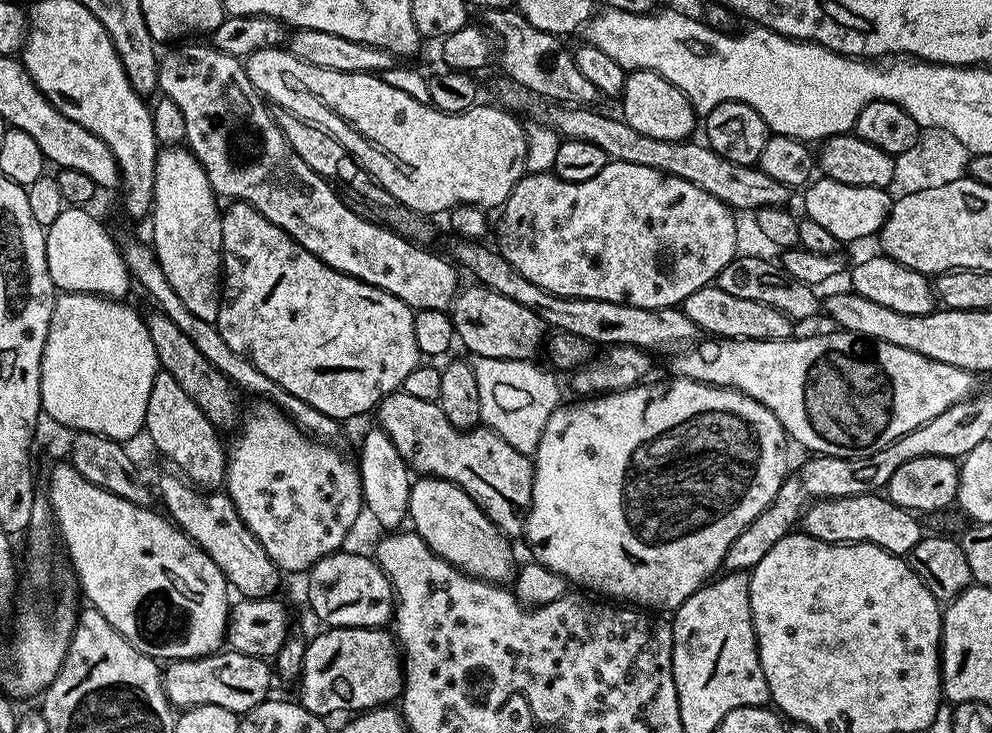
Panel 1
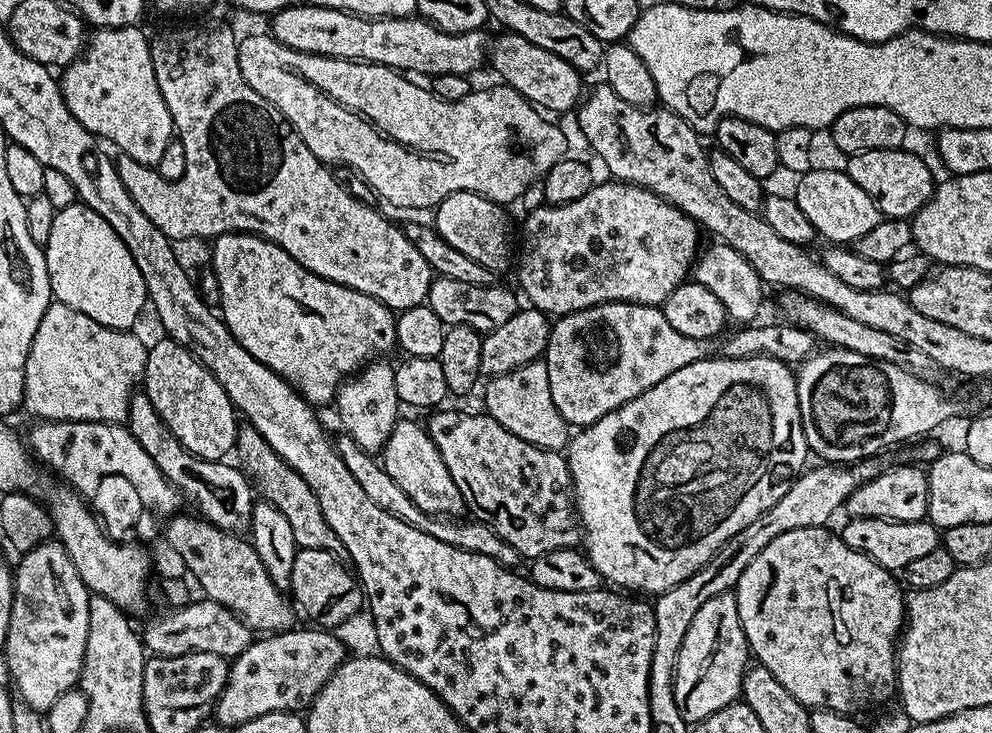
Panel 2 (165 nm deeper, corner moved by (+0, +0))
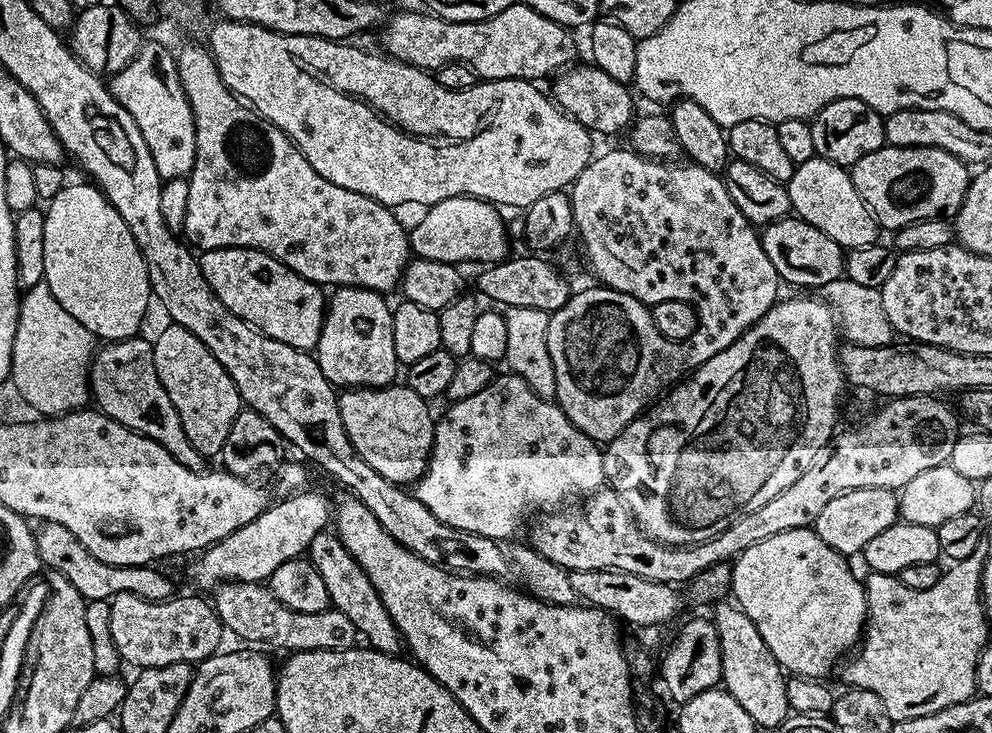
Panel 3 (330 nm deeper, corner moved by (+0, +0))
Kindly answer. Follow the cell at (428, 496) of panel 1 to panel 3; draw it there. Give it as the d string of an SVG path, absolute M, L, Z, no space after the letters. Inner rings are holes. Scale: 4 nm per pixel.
M389 386L387 388L349 388L339 393L340 413L342 414L342 426L346 426L346 434L358 450L358 454L382 478L386 478L392 484L401 486L415 485L416 481L426 470L428 459L432 456L432 443L436 437L436 425L434 415L430 409L429 401L423 400L414 390L406 386Z

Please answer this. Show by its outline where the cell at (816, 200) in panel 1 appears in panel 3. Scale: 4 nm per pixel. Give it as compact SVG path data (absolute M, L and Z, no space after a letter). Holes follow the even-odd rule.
M816 156L810 162L796 166L786 187L790 194L792 212L810 226L822 230L822 234L834 238L834 242L838 242L841 248L847 250L877 243L877 222L866 202L862 202L849 169Z

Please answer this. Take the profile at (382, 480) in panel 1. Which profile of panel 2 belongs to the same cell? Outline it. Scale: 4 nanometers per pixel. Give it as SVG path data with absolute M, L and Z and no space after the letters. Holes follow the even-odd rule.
M380 358L375 362L369 362L360 369L359 372L347 377L341 383L336 398L334 401L334 409L340 415L340 424L343 431L354 442L358 442L358 446L362 446L362 450L371 452L373 454L380 454L384 451L384 444L390 438L390 434L394 430L396 421L401 419L402 405L398 398L398 390L394 390L394 374L395 367L390 363L387 364L387 359Z

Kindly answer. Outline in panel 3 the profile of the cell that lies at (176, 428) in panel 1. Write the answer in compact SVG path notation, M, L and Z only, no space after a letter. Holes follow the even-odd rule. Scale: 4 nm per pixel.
M169 323L168 328L161 330L152 340L154 350L154 370L158 370L158 378L162 378L162 386L166 386L166 394L170 394L170 402L174 402L174 410L178 410L178 418L182 418L182 430L186 430L186 438L194 442L194 450L198 450L205 458L219 457L222 446L226 442L226 434L230 434L230 426L234 426L234 418L242 411L242 401L230 374L222 370L218 358L190 334L182 326Z

